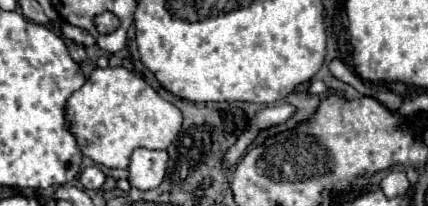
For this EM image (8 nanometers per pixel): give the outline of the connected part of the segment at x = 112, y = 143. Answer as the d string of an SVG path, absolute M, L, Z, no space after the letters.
M106 67L94 69L90 79L70 95L66 101L66 127L76 137L78 149L84 157L92 159L96 165L104 165L110 169L126 169L130 163L130 155L138 147L146 149L166 149L178 135L182 127L180 109L172 103L164 101L144 79L132 75L124 67Z

